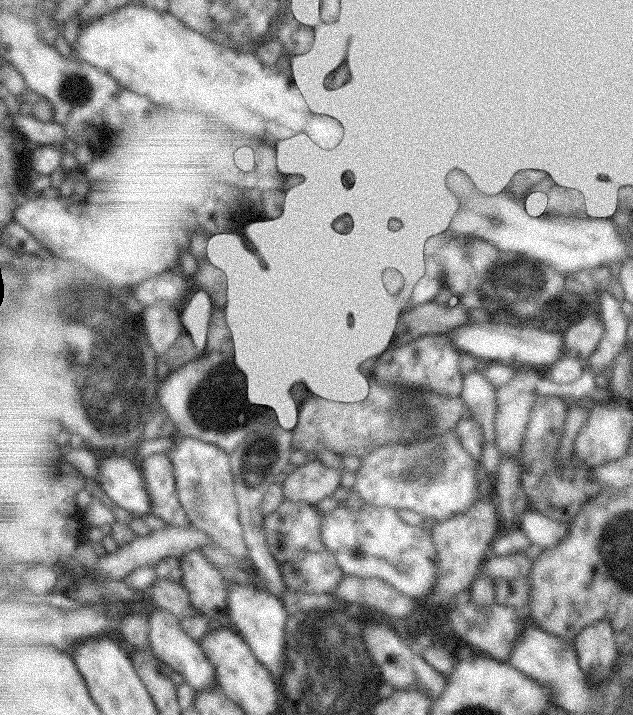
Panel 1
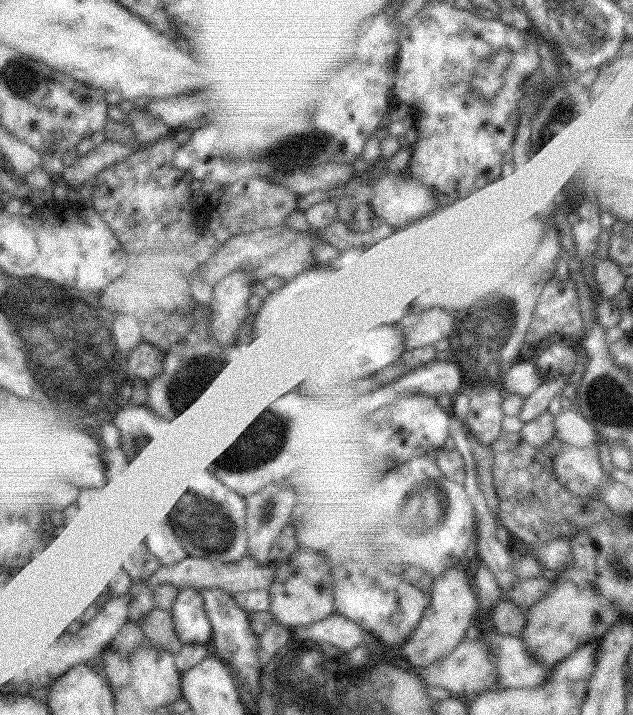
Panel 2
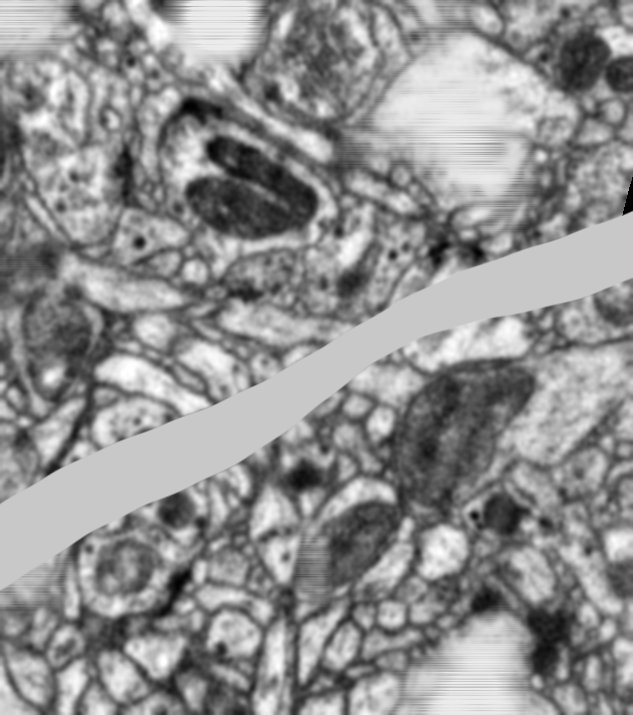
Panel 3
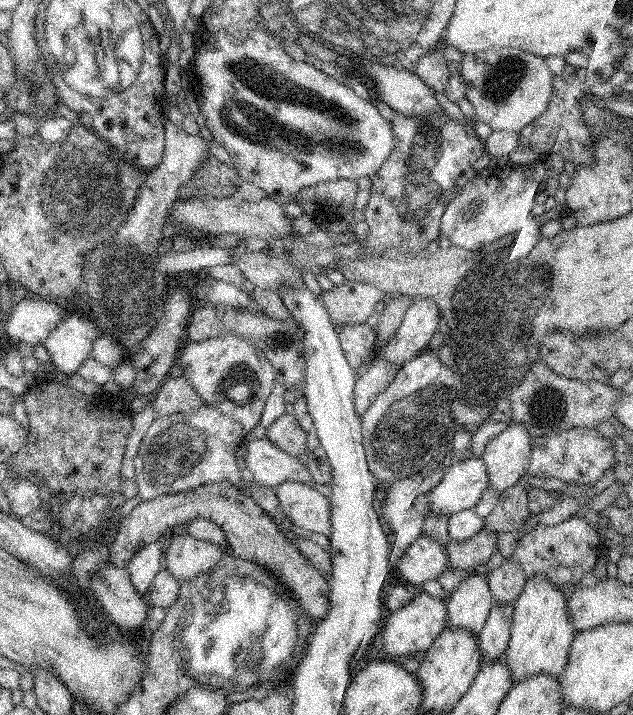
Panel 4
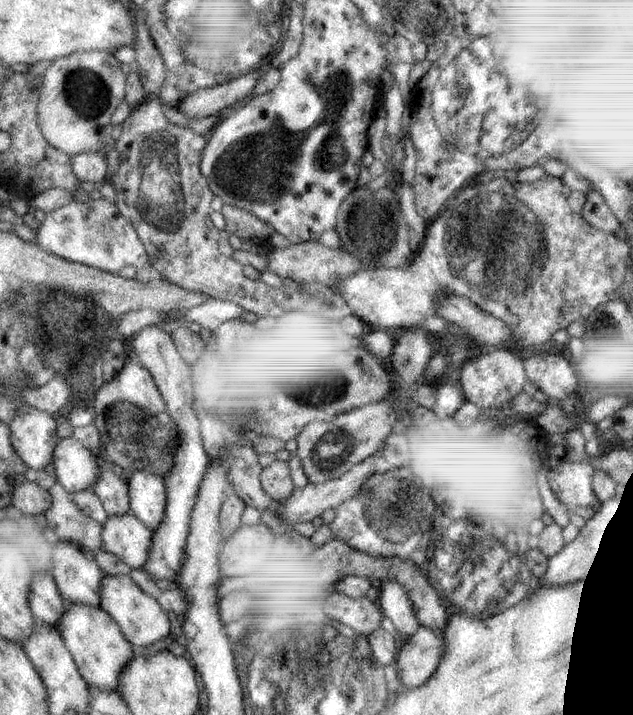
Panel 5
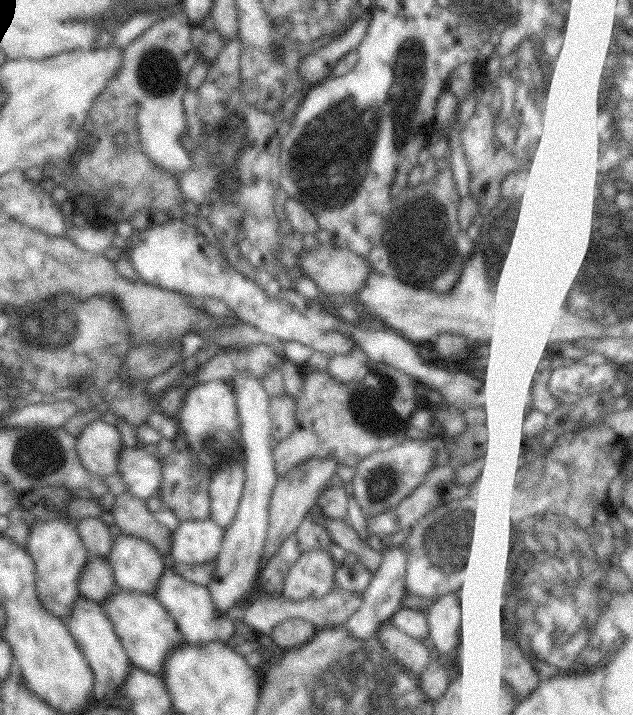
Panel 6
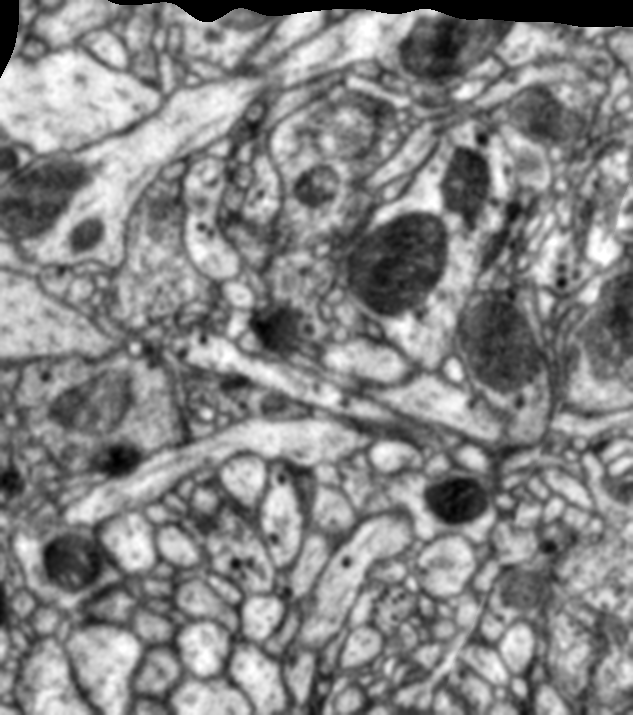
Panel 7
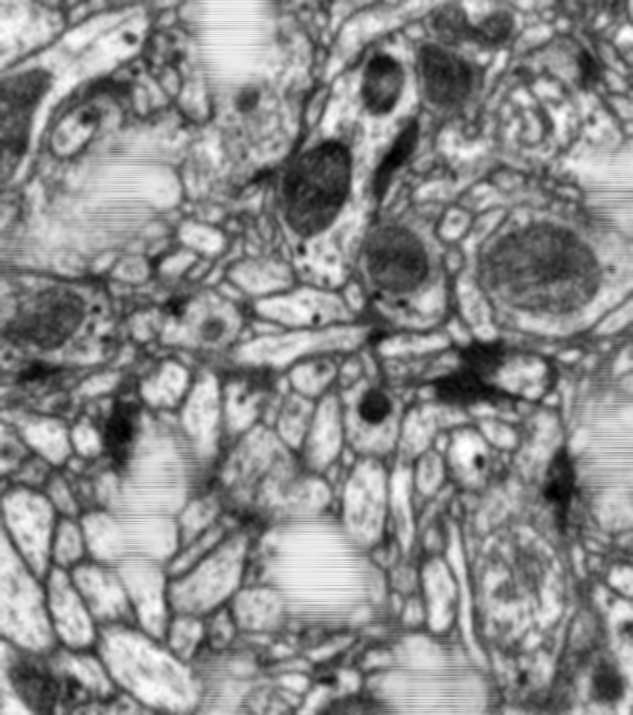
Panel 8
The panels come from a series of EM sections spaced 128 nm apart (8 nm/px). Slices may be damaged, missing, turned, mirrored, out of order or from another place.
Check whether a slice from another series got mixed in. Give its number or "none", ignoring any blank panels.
none

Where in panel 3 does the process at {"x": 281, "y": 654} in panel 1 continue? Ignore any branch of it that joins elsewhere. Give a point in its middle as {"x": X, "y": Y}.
{"x": 313, "y": 633}

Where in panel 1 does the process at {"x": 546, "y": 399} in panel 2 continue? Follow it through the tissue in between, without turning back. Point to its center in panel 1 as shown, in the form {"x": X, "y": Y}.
{"x": 615, "y": 323}

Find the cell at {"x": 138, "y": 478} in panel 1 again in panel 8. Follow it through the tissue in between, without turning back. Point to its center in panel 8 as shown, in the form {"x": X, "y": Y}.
{"x": 47, "y": 434}

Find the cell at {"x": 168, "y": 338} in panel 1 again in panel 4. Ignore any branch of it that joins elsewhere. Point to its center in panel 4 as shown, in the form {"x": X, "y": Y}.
{"x": 420, "y": 322}

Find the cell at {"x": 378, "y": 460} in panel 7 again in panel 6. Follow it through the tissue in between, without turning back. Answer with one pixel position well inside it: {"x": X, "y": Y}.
{"x": 347, "y": 368}

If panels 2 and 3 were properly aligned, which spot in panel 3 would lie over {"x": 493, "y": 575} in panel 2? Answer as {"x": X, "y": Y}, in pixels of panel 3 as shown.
{"x": 66, "y": 613}

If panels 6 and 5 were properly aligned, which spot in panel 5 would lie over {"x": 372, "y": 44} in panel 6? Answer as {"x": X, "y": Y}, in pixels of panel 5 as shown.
{"x": 301, "y": 63}

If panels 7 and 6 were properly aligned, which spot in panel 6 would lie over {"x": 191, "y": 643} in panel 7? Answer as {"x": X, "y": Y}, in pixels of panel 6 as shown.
{"x": 116, "y": 541}

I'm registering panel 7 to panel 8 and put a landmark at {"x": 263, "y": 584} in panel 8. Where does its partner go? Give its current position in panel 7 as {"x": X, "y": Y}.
{"x": 352, "y": 628}

